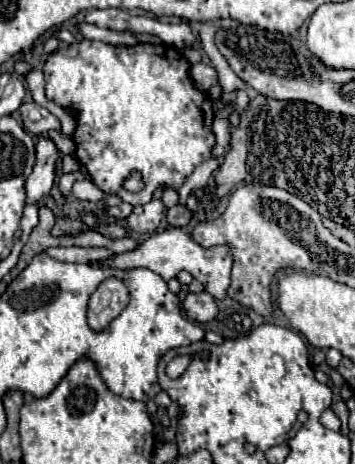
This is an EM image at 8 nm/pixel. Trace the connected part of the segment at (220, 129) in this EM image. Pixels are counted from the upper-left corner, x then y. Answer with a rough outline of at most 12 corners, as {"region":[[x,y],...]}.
{"region":[[229,106],[213,122],[215,146],[211,158],[223,158],[229,146]]}

